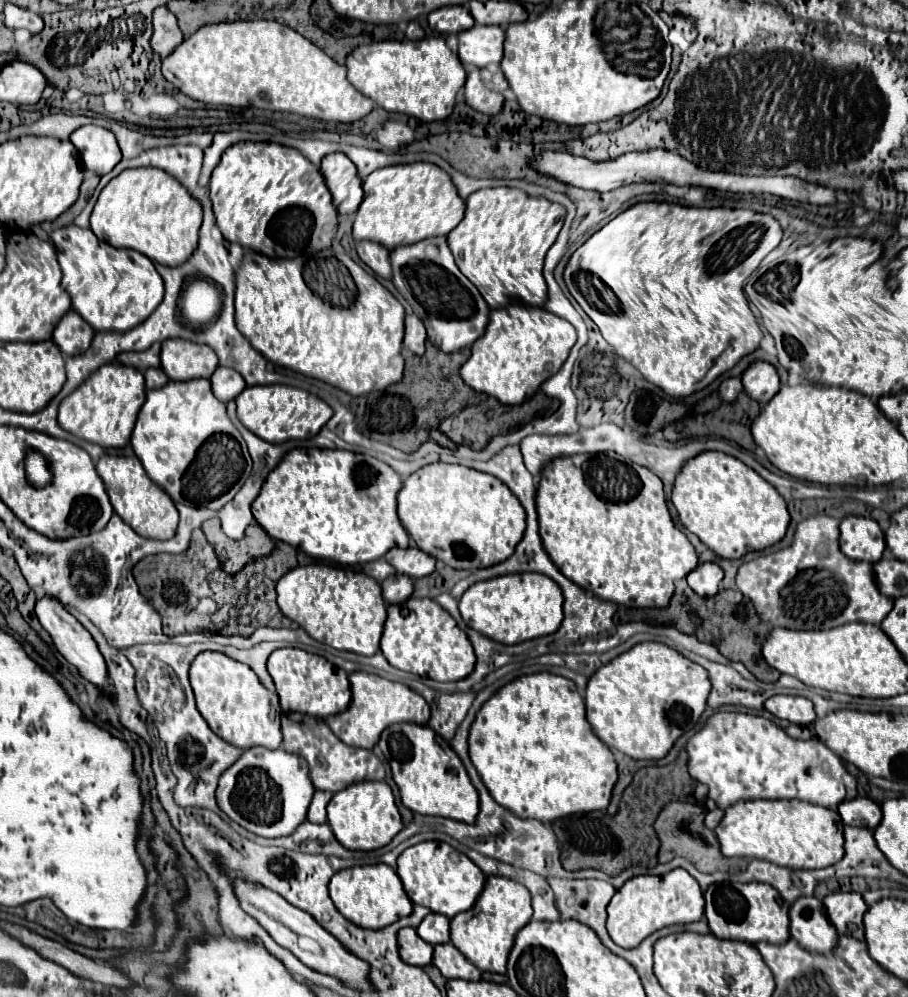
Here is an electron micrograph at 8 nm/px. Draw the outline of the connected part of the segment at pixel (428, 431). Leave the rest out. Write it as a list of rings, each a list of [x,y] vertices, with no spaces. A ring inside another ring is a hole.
[[[427,341],[425,357],[417,357],[409,353],[409,349],[403,349],[403,357],[405,357],[403,379],[383,391],[369,393],[367,409],[359,423],[359,431],[379,443],[387,443],[405,453],[417,451],[425,441],[435,441],[443,447],[455,449],[457,445],[439,431],[439,421],[457,413],[465,405],[475,405],[481,401],[481,393],[465,385],[463,379],[459,377],[459,369],[463,361],[469,357],[469,349],[447,355]]]

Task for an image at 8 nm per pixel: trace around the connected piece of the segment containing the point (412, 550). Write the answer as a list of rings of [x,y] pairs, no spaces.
[[[393,547],[385,553],[385,559],[395,567],[397,573],[409,575],[411,579],[425,577],[435,569],[435,559],[425,551],[421,551],[419,547],[407,547],[407,549]]]

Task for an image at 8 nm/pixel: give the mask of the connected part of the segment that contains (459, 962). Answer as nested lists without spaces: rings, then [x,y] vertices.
[[[435,945],[433,949],[433,965],[441,971],[445,979],[467,979],[467,981],[479,981],[481,971],[473,967],[469,959],[465,959],[463,953],[455,949],[455,945]]]

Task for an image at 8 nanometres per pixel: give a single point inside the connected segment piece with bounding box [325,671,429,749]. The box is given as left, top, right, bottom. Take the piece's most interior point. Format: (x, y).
(376, 702)

